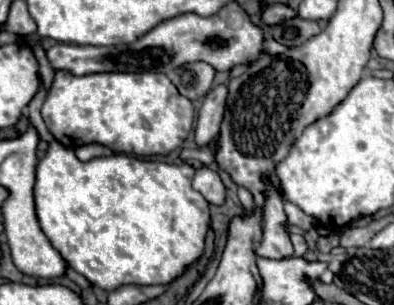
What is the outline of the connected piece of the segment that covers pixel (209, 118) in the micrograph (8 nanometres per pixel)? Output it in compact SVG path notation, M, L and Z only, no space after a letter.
M217 86L205 96L195 126L197 146L207 146L219 134L223 110L225 110L225 96L227 96L227 86Z

